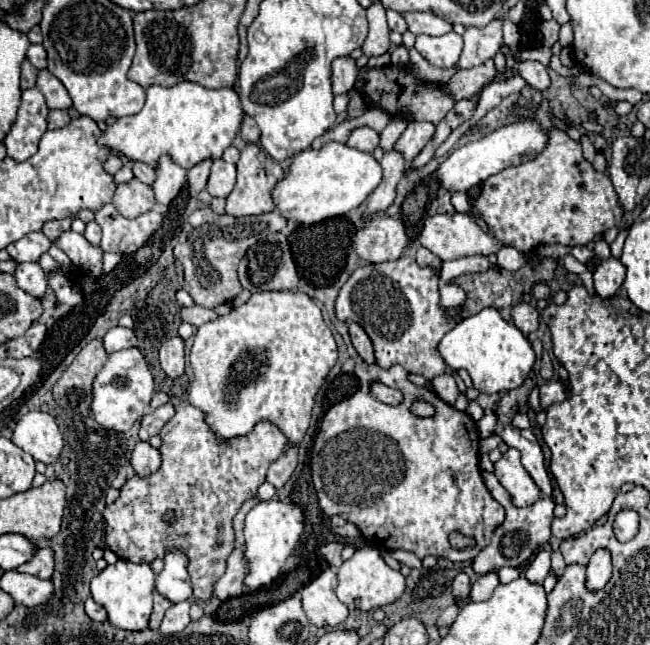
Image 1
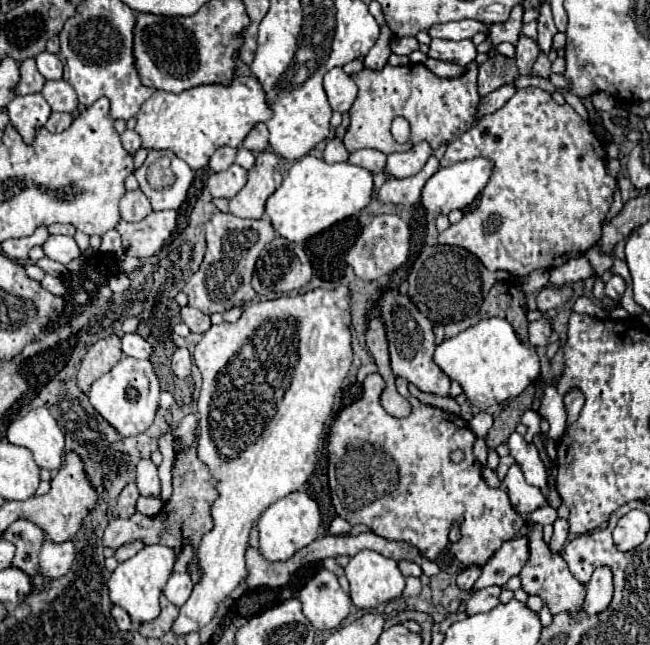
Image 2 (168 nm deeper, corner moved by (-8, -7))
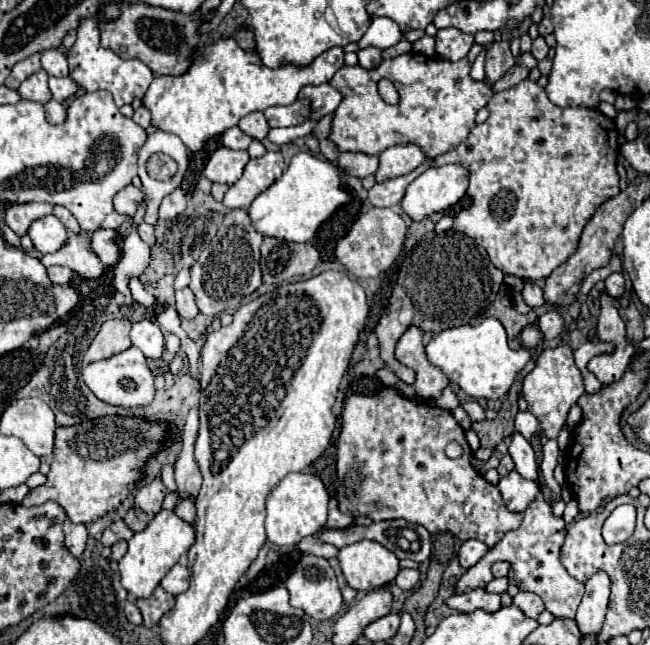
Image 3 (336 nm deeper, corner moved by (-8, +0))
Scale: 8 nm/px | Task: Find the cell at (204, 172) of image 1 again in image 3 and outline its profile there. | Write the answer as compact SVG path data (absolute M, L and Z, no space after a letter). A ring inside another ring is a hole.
M237 126L229 128L221 136L221 146L229 146L231 150L245 150L251 142L253 142L253 138L249 138L247 134L243 134Z

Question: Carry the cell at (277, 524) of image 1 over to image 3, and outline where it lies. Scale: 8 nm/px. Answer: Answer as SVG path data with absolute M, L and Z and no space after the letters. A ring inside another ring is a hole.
M287 474L267 496L267 518L265 518L265 530L267 540L273 546L295 546L299 540L317 534L325 522L327 522L327 506L329 506L329 494L323 486L323 482L313 474Z

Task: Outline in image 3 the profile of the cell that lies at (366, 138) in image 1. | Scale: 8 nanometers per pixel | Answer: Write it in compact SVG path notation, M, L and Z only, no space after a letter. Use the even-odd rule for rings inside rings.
M343 152L339 156L337 164L341 168L345 168L351 176L365 178L365 176L377 172L379 158L377 156L371 156L371 154L361 154L361 152Z

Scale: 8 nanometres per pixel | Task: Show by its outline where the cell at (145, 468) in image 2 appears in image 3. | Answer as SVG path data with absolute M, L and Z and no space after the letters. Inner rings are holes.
M153 478L149 484L145 484L143 488L137 490L135 494L135 506L141 508L143 512L147 512L149 516L157 514L161 510L161 502L163 502L163 496L165 496L167 488L163 486L161 478Z

